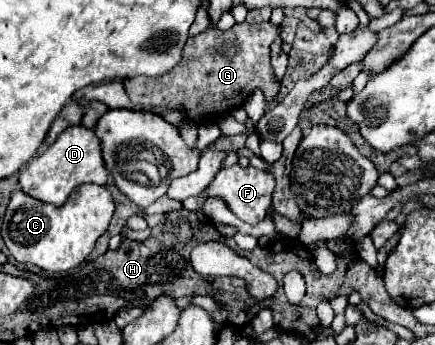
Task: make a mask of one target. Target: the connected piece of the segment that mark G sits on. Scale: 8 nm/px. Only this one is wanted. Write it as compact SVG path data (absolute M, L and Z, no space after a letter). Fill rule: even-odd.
M270 20L260 24L240 22L226 32L210 26L206 32L188 38L184 46L184 58L174 68L174 72L168 72L158 78L138 76L124 80L130 102L134 106L178 108L194 124L208 122L212 114L232 112L240 108L256 88L264 90L266 102L270 102L276 98L280 90L280 82L276 80L270 66L270 46L276 38L280 38L280 32L282 28L272 24ZM218 106L232 106L232 108L220 110Z

